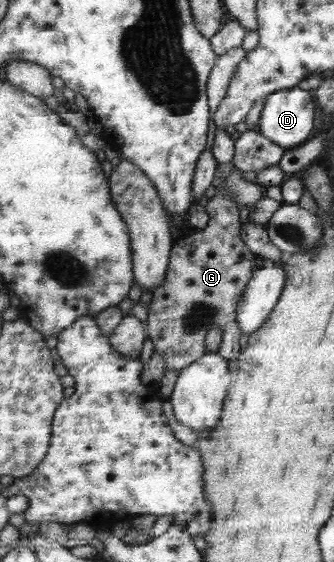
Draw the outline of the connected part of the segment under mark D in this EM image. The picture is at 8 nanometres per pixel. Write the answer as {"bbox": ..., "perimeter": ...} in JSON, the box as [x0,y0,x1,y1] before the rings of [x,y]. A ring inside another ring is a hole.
{"bbox":[257,87,313,150],"perimeter":[[[298,87],[284,89],[279,92],[270,93],[265,97],[262,110],[259,114],[257,131],[275,142],[284,150],[297,147],[299,143],[304,143],[313,129],[313,99],[309,95],[309,90],[301,91]]]}

